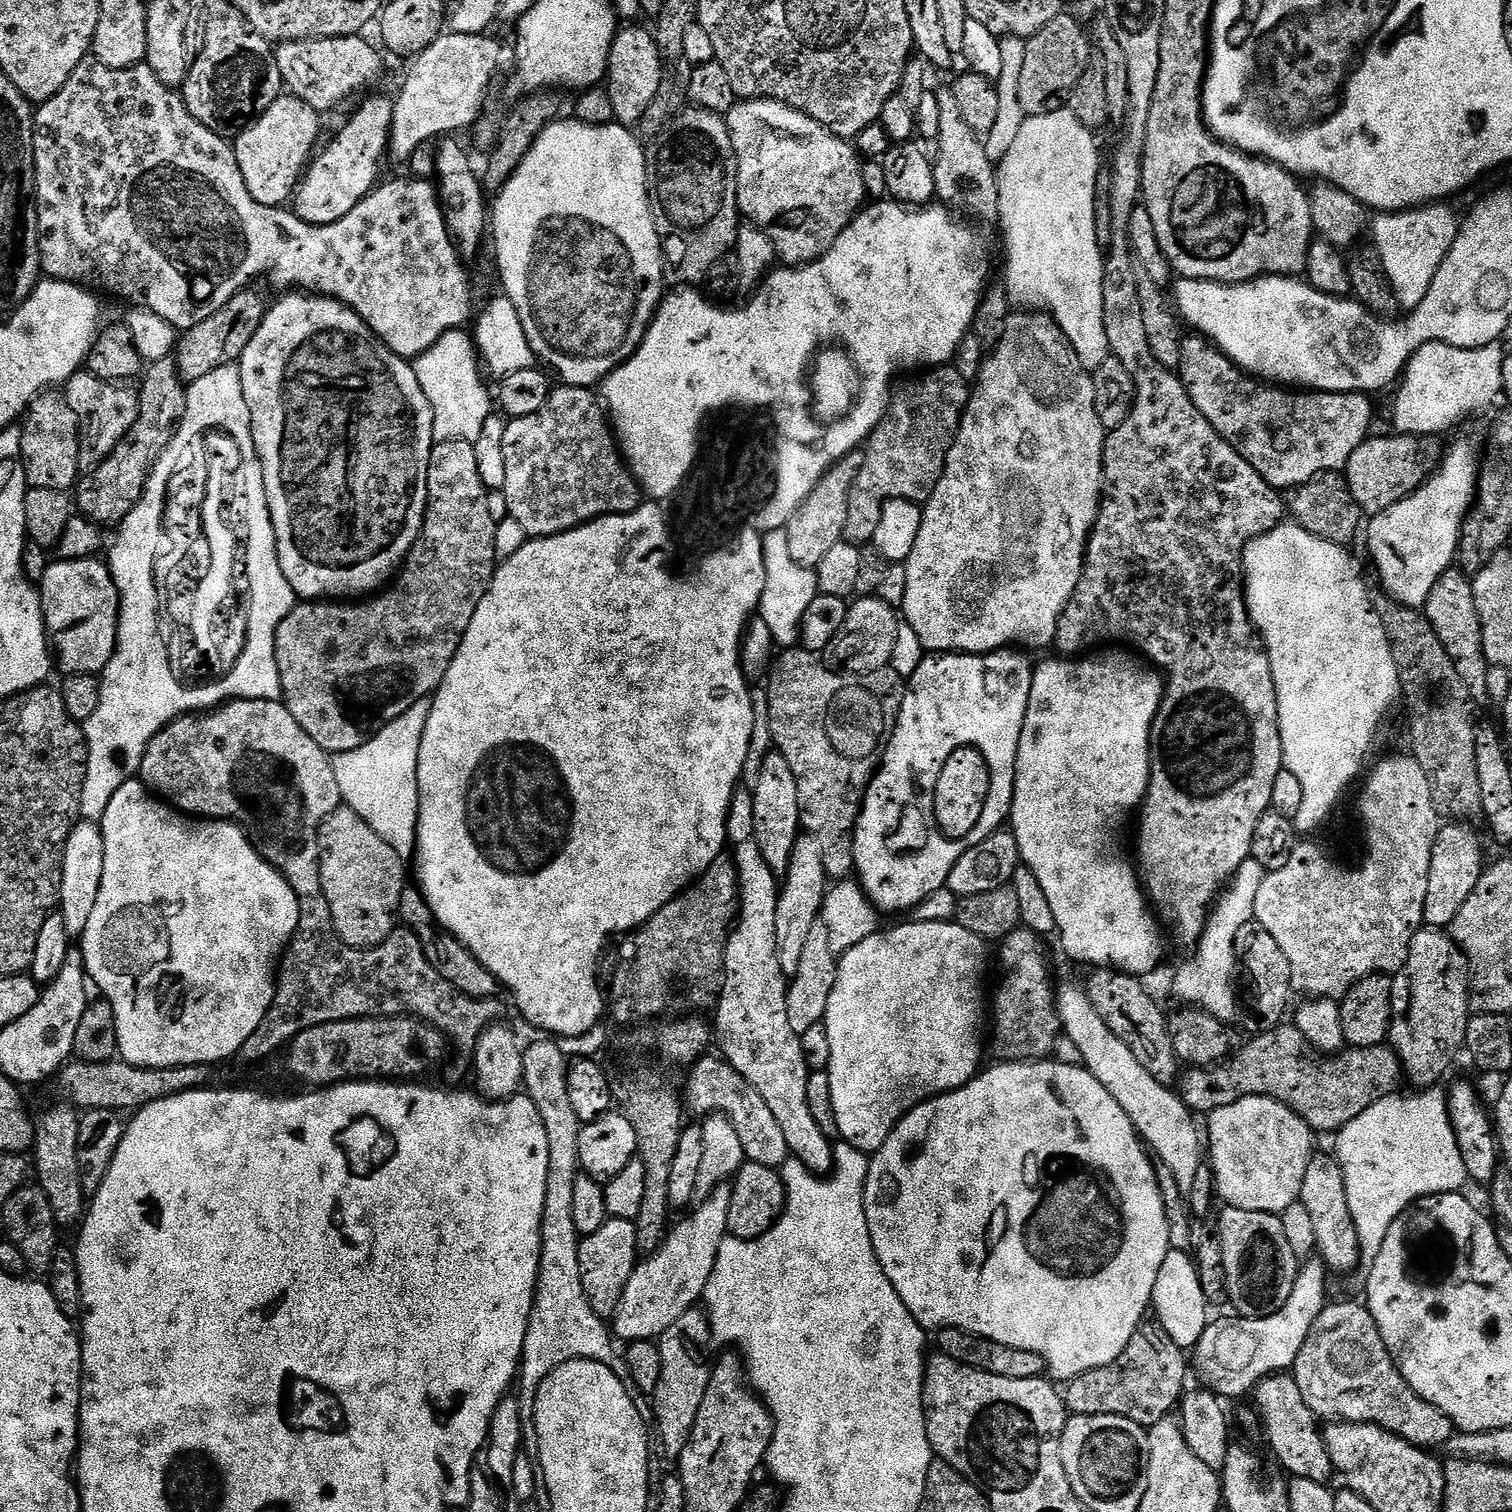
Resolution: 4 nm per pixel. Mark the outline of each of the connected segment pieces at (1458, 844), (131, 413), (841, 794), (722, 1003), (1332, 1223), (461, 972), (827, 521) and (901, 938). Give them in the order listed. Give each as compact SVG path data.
M1448 822L1441 827L1430 854L1430 882L1426 885L1426 906L1424 924L1437 930L1447 929L1458 918L1470 890L1478 886L1478 878L1486 867L1484 848L1480 845L1480 836L1468 822Z
M87 370L74 373L67 384L63 385L62 394L80 423L78 462L81 469L91 470L98 467L134 426L139 416L139 398L133 389L131 392L128 388L131 387L99 380Z
M802 646L781 651L775 657L766 677L770 730L775 751L785 756L794 772L803 831L822 846L824 872L839 882L849 879L856 866L852 856L856 819L900 717L906 680L890 666L863 674L841 674L816 660L819 660L817 653L807 652Z
M737 787L732 795L730 810L728 811L728 842L732 861L738 870L740 883L740 907L736 909L736 923L732 926L732 933L728 935L726 950L724 951L724 979L720 986L720 995L714 1005L716 1020L714 1019L714 1040L720 1049L719 1055L727 1060L766 1102L782 1134L786 1137L789 1153L806 1170L815 1176L827 1176L834 1167L834 1144L826 1134L818 1128L818 1122L810 1114L807 1102L807 1082L810 1069L806 1058L802 1054L800 1033L790 1026L790 1018L786 1018L786 998L788 997L789 981L786 979L782 966L778 966L778 930L774 927L778 919L778 898L781 885L778 877L772 872L758 848L758 841L754 834L754 802L752 792L747 787Z
M1313 1155L1306 1166L1306 1178L1302 1182L1299 1203L1304 1204L1307 1213L1310 1214L1316 1239L1315 1251L1319 1259L1331 1271L1333 1268L1336 1272L1351 1273L1360 1263L1358 1233L1346 1198L1346 1183L1343 1181L1342 1170L1335 1155Z
M405 887L400 899L398 920L403 927L412 931L420 940L428 959L436 965L438 974L442 974L442 978L446 978L446 982L450 982L450 986L462 990L462 994L466 994L475 1000L491 1000L499 997L498 994L502 992L502 985L500 981L494 978L494 974L490 974L490 970L486 970L482 966L482 962L478 962L478 958L474 958L474 954L470 954L470 950L462 941L438 931L436 916L430 910L430 906L419 887Z
M853 451L844 456L817 482L816 489L806 498L803 507L793 514L792 520L787 524L790 557L794 562L798 562L799 566L815 570L822 558L833 549L834 544L844 540L850 490L863 465L863 451Z
M943 920L942 922L911 922L900 924L889 932L876 931L873 936L858 942L843 956L839 957L836 966L836 981L834 990L830 990L830 1002L826 1006L823 1024L826 1034L830 1034L830 1062L826 1069L830 1080L830 1098L833 1104L833 1114L840 1131L840 1140L854 1146L859 1152L875 1154L886 1142L886 1138L896 1128L896 1123L904 1117L911 1108L917 1108L925 1100L933 1096L943 1096L964 1084L969 1084L977 1075L980 1064L980 1031L986 1028L986 996L984 1000L984 975L988 972L989 945L978 934L970 934L962 925Z

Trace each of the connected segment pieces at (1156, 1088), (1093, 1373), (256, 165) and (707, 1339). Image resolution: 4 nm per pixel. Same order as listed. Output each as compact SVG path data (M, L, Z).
M1076 984L1059 985L1056 993L1056 1013L1060 1015L1063 1035L1080 1055L1079 1063L1087 1068L1102 1086L1126 1110L1126 1118L1140 1133L1140 1139L1150 1149L1157 1161L1165 1164L1174 1174L1175 1181L1183 1190L1189 1189L1202 1163L1202 1132L1196 1129L1197 1117L1182 1102L1182 1098L1169 1085L1158 1082L1138 1058L1130 1051L1130 1046L1102 1022L1098 1010L1090 1002L1087 991Z
M1145 1318L1134 1330L1126 1350L1106 1366L1098 1366L1089 1372L1083 1372L1067 1381L1063 1389L1064 1407L1072 1416L1121 1416L1130 1418L1130 1422L1141 1424L1150 1429L1158 1422L1169 1419L1174 1409L1185 1395L1184 1379L1190 1376L1190 1364L1186 1359L1185 1349L1178 1347L1156 1318Z
M282 94L262 114L249 124L234 140L234 151L246 190L267 208L280 208L293 199L298 185L317 151L316 139L320 136L321 113L304 100L291 94Z
M699 1307L686 1310L686 1314L682 1314L674 1326L670 1326L670 1330L661 1334L658 1343L662 1358L662 1378L658 1378L656 1391L650 1396L652 1412L656 1415L654 1432L660 1435L656 1435L659 1447L665 1453L668 1451L672 1458L679 1458L682 1450L686 1450L686 1442L690 1442L694 1418L698 1418L698 1406L702 1406L702 1398L706 1398L706 1386L713 1370L713 1365L708 1364L713 1339L707 1311Z

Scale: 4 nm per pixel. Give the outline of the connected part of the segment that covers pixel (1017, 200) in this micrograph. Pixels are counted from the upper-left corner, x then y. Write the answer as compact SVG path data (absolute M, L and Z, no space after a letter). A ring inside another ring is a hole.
M1068 107L1053 113L1025 115L1019 133L996 170L998 225L1004 235L1004 281L1009 305L1053 316L1078 354L1082 366L1095 370L1110 355L1102 318L1102 240L1096 237L1096 179L1100 176L1100 148L1093 129L1082 126Z

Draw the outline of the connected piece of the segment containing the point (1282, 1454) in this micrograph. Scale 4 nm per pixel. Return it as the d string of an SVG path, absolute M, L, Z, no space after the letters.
M1288 1372L1265 1376L1257 1383L1255 1396L1254 1411L1262 1425L1262 1432L1264 1428L1268 1448L1276 1455L1277 1462L1285 1468L1283 1471L1292 1478L1310 1479L1311 1482L1327 1485L1331 1476L1334 1476L1334 1469L1327 1452L1324 1433L1318 1418L1310 1410L1310 1406L1306 1406L1306 1398L1302 1398L1302 1390L1298 1390L1295 1376Z

